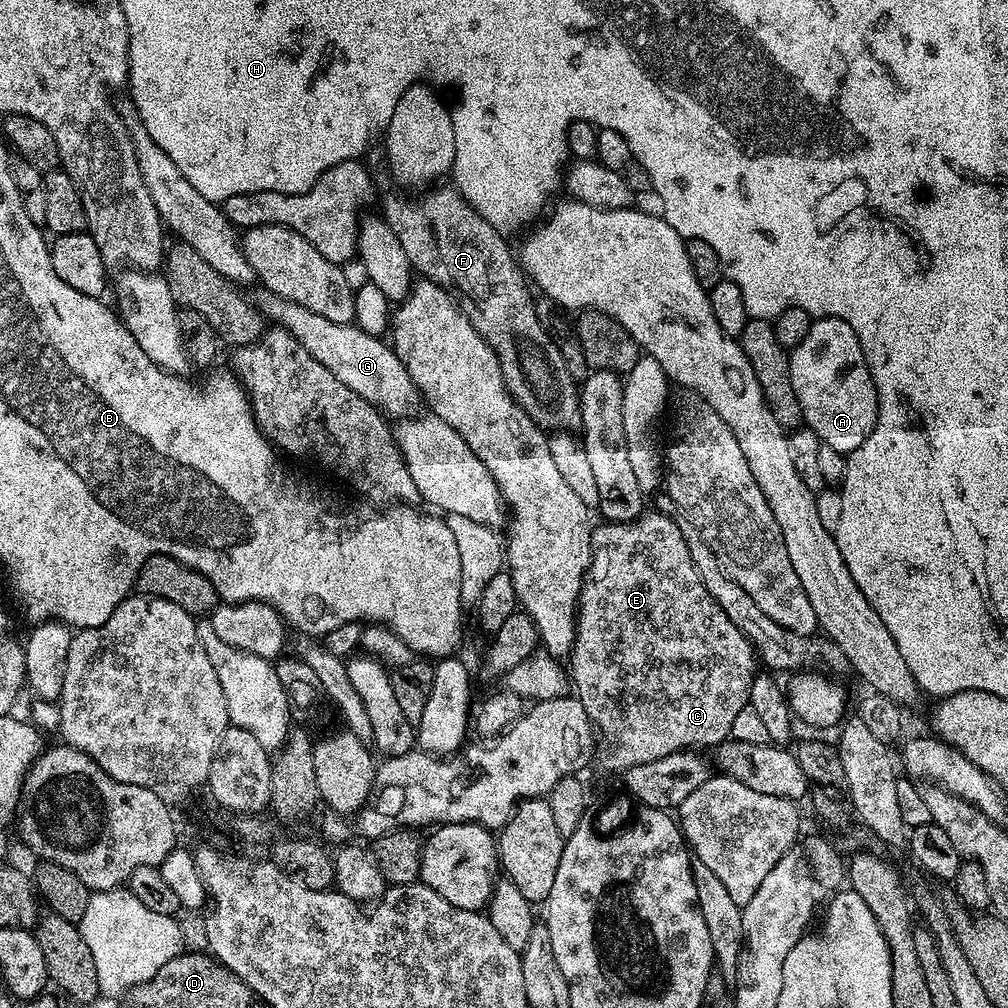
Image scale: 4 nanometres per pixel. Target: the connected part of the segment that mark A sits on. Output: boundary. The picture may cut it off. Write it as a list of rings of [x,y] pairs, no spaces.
[[[822,316],[813,319],[810,326],[810,334],[806,334],[806,338],[802,338],[802,342],[798,342],[798,346],[791,349],[788,361],[790,362],[790,382],[794,382],[794,394],[798,394],[798,402],[802,406],[802,414],[804,415],[804,424],[806,428],[813,431],[820,439],[825,449],[833,448],[836,452],[847,454],[858,450],[858,446],[862,446],[862,442],[866,442],[866,438],[870,438],[870,434],[876,429],[876,419],[878,418],[878,394],[874,386],[874,378],[870,378],[870,370],[866,358],[862,354],[862,346],[858,342],[858,334],[854,334],[854,330],[850,330],[850,322],[842,322],[842,318],[834,318],[833,316]]]

